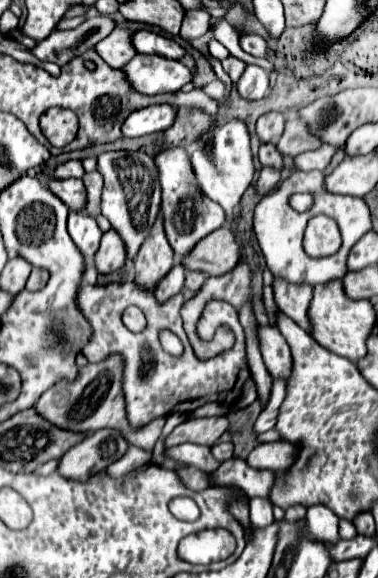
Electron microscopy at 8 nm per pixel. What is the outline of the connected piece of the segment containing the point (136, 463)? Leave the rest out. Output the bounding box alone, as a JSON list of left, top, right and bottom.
[106,446,152,478]

